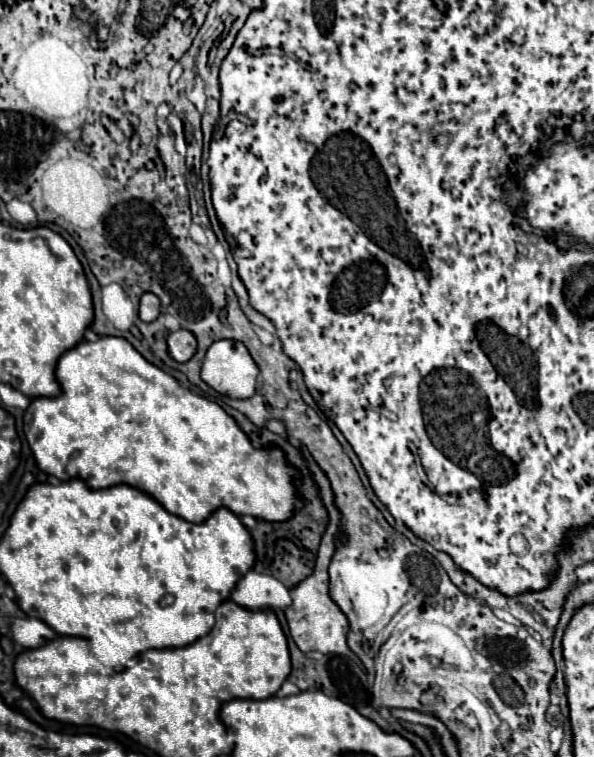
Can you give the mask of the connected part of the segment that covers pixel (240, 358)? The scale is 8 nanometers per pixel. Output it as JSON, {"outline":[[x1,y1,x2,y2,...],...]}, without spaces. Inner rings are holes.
{"outline":[[216,340,202,362,202,380,230,398,250,398,260,370,248,348,238,340]]}

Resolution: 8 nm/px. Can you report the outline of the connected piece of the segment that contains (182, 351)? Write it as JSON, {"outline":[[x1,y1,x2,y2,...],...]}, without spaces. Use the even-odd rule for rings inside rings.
{"outline":[[176,330,168,336,168,348,176,362,188,362,196,352,196,338,188,330]]}

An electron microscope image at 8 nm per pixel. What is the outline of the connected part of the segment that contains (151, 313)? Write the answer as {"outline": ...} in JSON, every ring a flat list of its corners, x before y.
{"outline":[[146,292,140,300,140,320,144,322,152,322,156,320,160,314,160,300,156,294,152,292]]}

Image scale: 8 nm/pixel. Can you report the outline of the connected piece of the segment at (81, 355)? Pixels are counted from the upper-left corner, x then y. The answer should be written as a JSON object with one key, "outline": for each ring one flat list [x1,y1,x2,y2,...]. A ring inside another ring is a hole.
{"outline":[[104,336,96,342,80,342,76,348,68,350,60,360,58,360,58,368,56,368,56,378,62,386,62,394,56,398,38,398,32,400,30,408,26,410,24,416,24,434,28,438,28,444,34,452,34,458,40,466,40,470,44,470,46,474,52,474,60,480,72,480,72,478,80,478,84,482,88,482,92,488,108,488,108,486,116,486,120,482,130,484,146,494,150,494,154,500,158,500,168,512,194,522,194,524,202,524,214,510,218,508,228,508,230,512,238,514,238,516,254,516,254,518,262,518,266,522,286,522,294,516,296,508,298,508,298,490,296,484,292,480,300,480,302,474,298,468,290,466,284,452,278,446,266,446,256,450,252,446,252,442,248,440,248,436,240,430,240,426,236,424,236,420,232,416,228,416,216,402,206,400,198,394,192,394,190,390,182,388,170,374,166,374,164,370,156,368,154,364,150,364,148,360,144,360,144,356,140,352,134,350,134,346,124,340,124,338,114,338,114,336]]}

